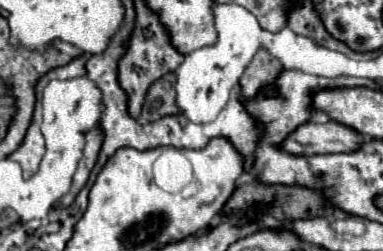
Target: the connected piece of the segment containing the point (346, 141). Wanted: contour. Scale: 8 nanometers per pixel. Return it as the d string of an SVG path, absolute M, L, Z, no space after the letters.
M302 123L286 141L278 147L286 149L290 155L314 155L314 153L350 153L362 145L362 137L336 123Z

